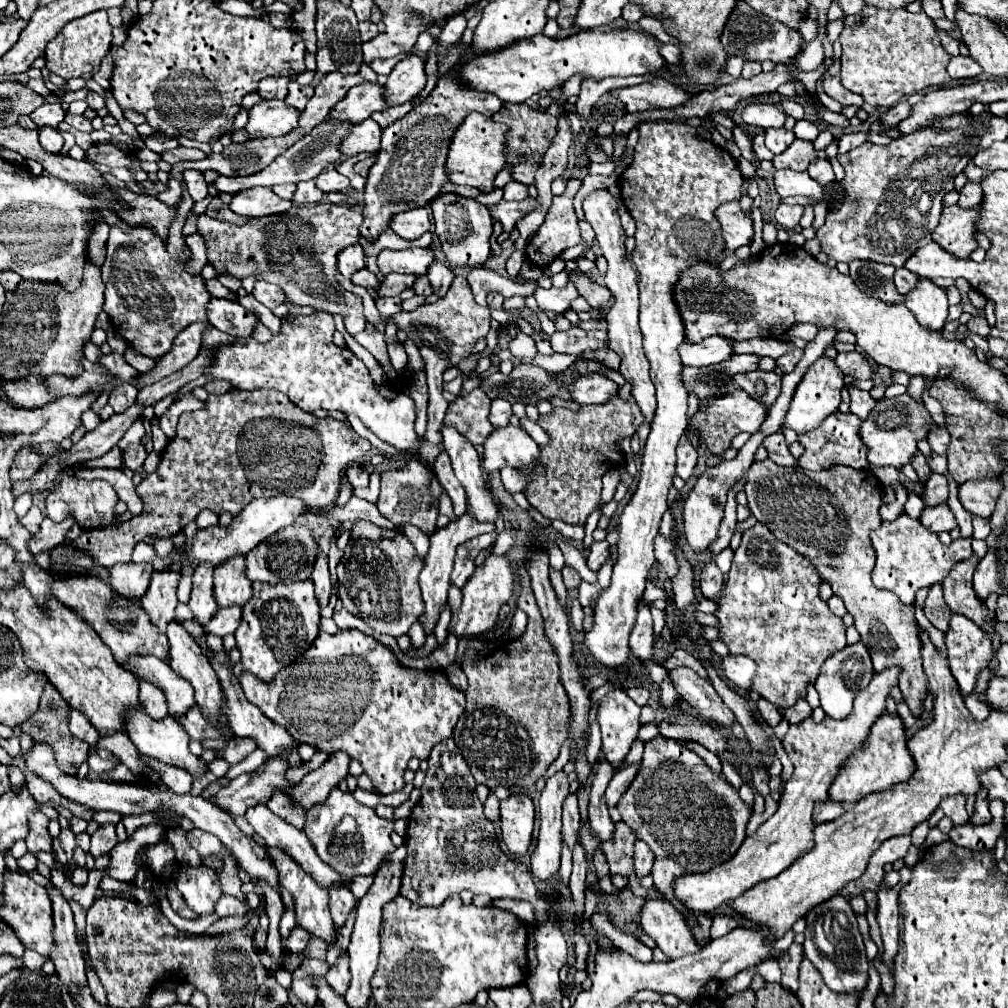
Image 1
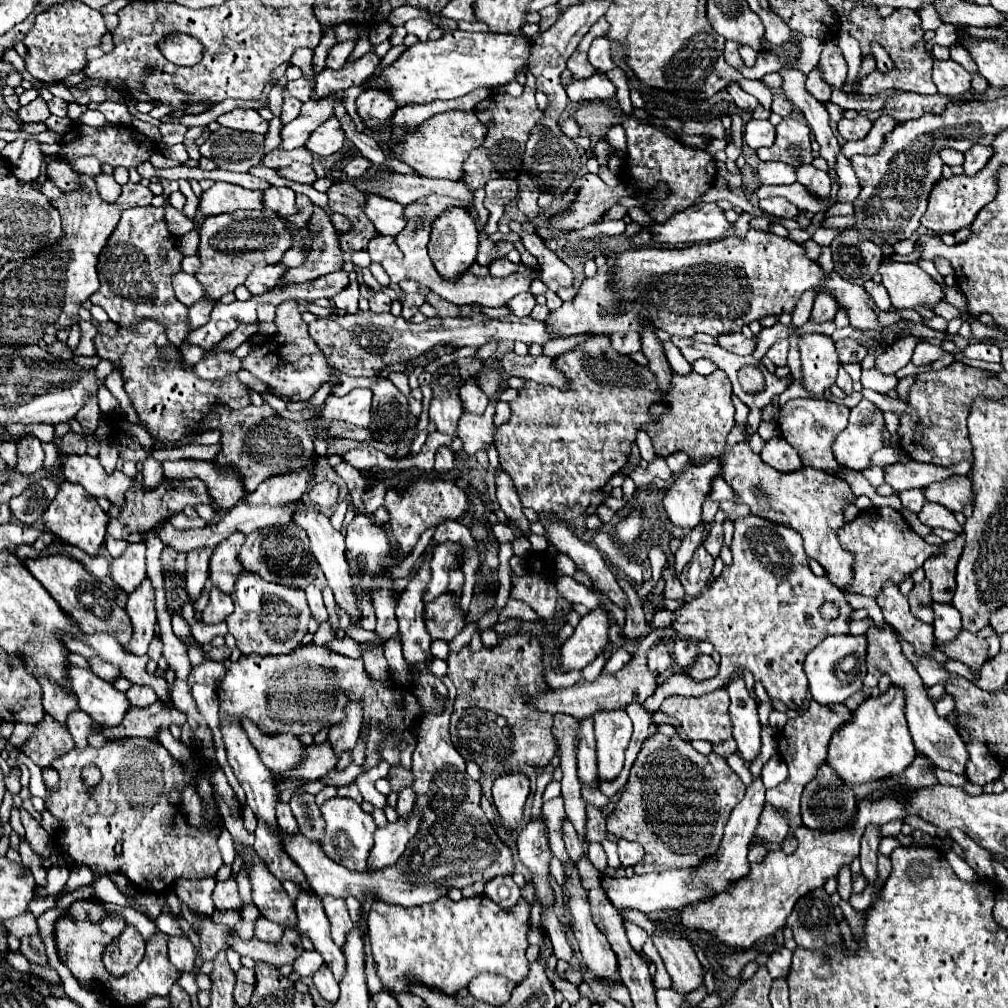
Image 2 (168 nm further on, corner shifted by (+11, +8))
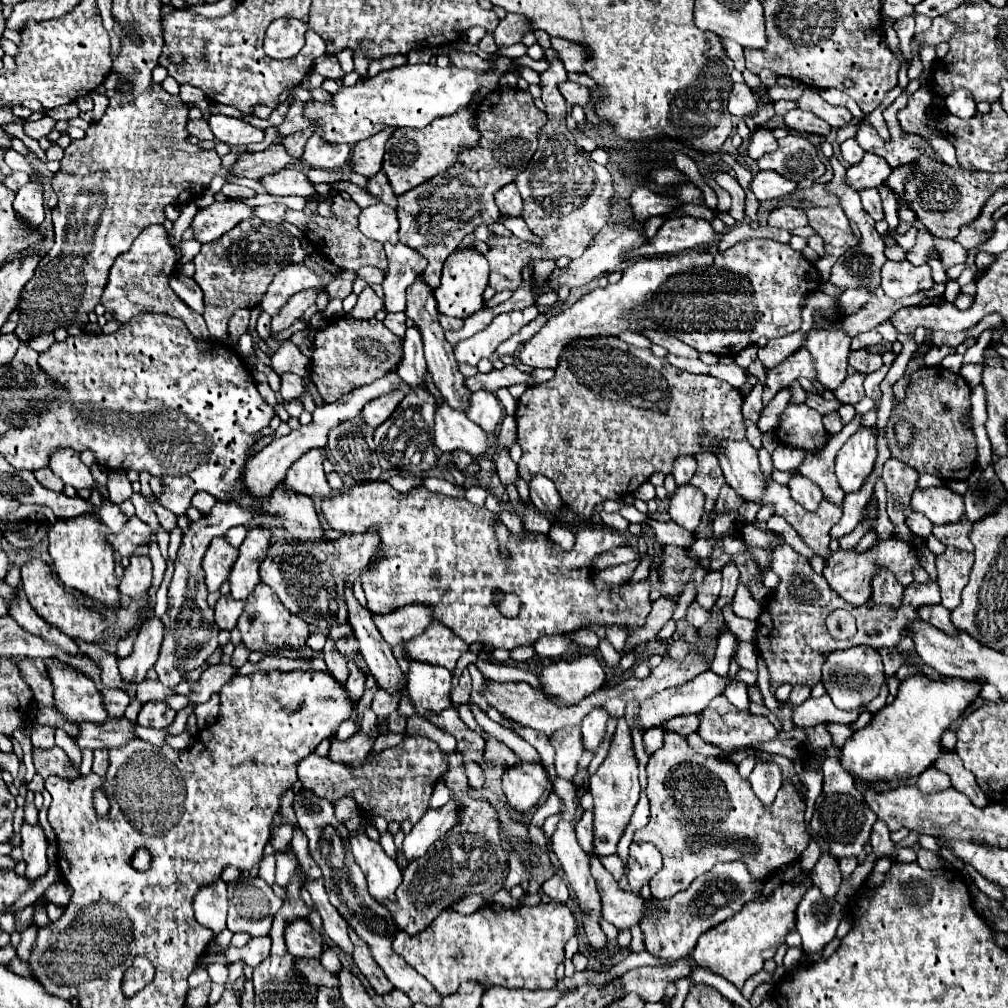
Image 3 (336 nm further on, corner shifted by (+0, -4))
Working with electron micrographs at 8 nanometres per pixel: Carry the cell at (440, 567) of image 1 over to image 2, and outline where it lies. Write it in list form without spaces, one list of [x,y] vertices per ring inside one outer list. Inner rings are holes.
[[[433,547],[427,549],[427,559],[423,561],[419,573],[411,579],[407,591],[399,597],[399,603],[395,607],[403,657],[409,667],[425,665],[433,657],[429,651],[431,637],[427,635],[425,619],[423,619],[423,609],[425,609],[423,593],[427,583],[431,581],[431,569],[429,569],[431,555],[433,555]]]

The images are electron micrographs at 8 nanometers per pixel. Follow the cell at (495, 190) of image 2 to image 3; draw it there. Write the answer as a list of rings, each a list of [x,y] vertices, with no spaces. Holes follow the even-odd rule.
[[[510,183],[510,185],[502,187],[502,191],[498,191],[496,205],[502,215],[514,215],[514,217],[522,215],[522,197],[514,183]]]

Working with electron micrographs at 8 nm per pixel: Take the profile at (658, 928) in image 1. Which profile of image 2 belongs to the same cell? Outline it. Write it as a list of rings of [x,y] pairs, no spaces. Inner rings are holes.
[[[667,935],[653,937],[653,943],[667,967],[667,973],[673,981],[673,989],[681,995],[699,989],[699,985],[703,983],[703,969],[691,945],[685,939],[675,941]]]

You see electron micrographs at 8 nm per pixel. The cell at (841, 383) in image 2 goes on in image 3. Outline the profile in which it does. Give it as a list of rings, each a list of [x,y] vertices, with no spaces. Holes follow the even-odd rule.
[[[854,373],[850,375],[842,387],[838,387],[838,391],[834,391],[834,395],[842,401],[842,403],[860,403],[864,399],[864,387],[862,387],[862,381],[864,381],[864,375],[862,373]]]

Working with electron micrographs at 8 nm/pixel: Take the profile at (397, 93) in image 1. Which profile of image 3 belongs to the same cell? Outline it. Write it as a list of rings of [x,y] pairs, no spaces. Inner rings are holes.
[[[386,127],[382,131],[378,131],[376,135],[364,139],[362,143],[358,143],[354,147],[354,155],[352,155],[352,169],[364,177],[372,177],[374,173],[378,173],[382,169],[382,157],[384,157],[384,145],[386,141],[392,137],[396,129],[394,127]]]

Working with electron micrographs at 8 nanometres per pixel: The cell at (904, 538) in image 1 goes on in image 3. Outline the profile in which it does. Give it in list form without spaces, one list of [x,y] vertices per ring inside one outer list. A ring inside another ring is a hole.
[[[896,535],[888,537],[888,539],[878,539],[878,543],[868,549],[858,553],[856,549],[850,551],[836,551],[832,553],[832,557],[826,561],[826,569],[822,571],[824,579],[830,583],[830,587],[850,605],[858,607],[858,605],[866,605],[872,599],[872,579],[876,573],[880,573],[880,569],[886,569],[890,573],[894,573],[894,577],[908,587],[914,581],[912,571],[920,567],[920,555],[918,549],[914,545],[910,545],[904,539],[898,539]]]

